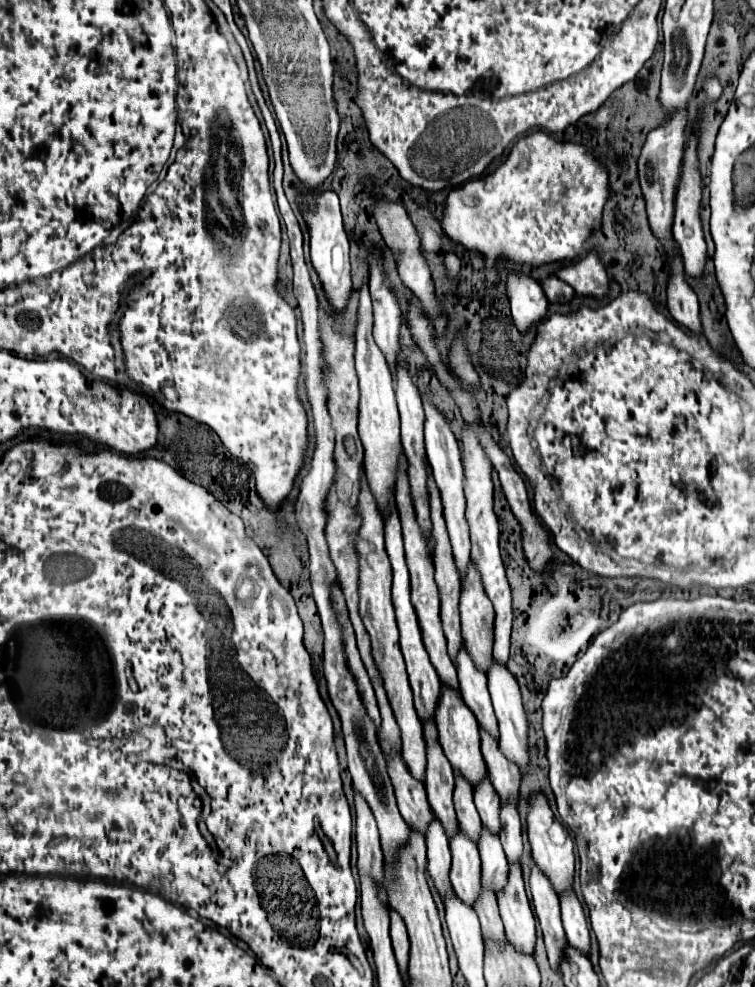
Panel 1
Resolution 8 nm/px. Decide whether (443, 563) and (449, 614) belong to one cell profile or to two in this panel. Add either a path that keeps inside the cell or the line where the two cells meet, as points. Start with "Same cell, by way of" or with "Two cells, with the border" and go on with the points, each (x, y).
Same cell, by way of (447, 589)

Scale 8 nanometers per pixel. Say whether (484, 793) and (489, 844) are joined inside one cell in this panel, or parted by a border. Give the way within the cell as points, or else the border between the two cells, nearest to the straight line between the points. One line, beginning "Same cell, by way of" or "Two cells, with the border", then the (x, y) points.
Two cells, with the border (483, 826), (486, 827), (487, 830), (490, 830), (491, 834), (496, 834), (497, 836), (499, 836)

